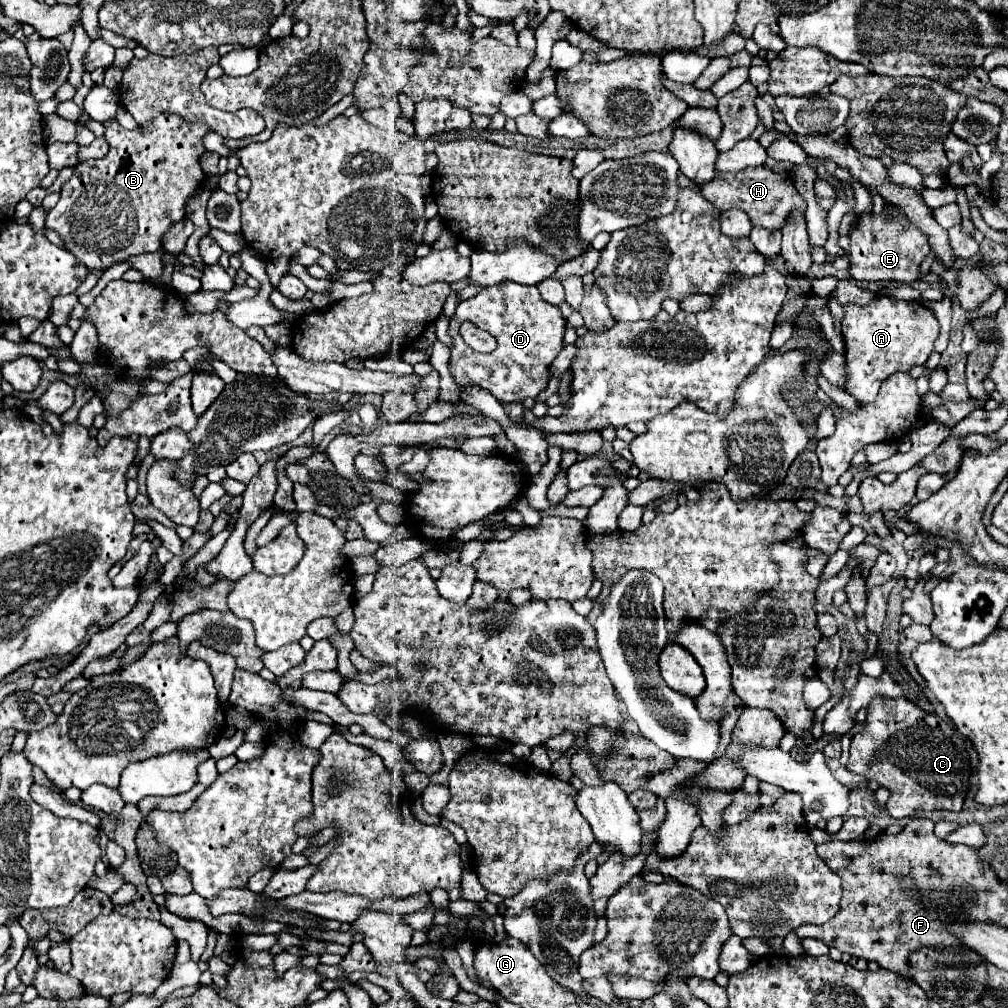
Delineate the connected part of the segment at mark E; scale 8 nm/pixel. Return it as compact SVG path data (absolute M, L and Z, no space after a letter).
M885 206L885 210L879 214L871 212L859 216L855 228L849 234L849 240L849 274L861 282L915 282L919 278L919 264L929 254L929 236L905 216L901 206Z

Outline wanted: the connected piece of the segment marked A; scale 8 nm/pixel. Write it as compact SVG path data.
M877 294L869 304L845 304L845 316L841 322L841 334L845 338L847 358L847 386L845 390L857 402L873 402L879 384L895 374L905 372L911 366L923 366L933 352L933 342L939 338L939 320L921 302L897 300L885 294Z

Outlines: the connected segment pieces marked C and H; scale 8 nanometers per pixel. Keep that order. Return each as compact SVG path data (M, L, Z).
M907 698L869 708L865 730L853 736L847 770L867 780L875 778L891 792L885 810L893 818L923 816L931 810L959 812L971 788L971 762L963 738L937 714L921 710Z
M763 166L759 168L745 168L743 172L717 172L715 180L701 186L703 198L713 202L719 210L731 210L739 208L749 214L751 222L757 226L763 226L767 230L781 230L783 220L787 220L787 212L791 208L807 208L805 200L793 186L791 174L775 174Z

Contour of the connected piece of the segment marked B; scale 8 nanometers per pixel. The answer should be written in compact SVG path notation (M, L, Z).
M159 116L155 118L155 122L151 122L149 128L135 128L135 130L125 130L117 124L117 120L109 120L105 122L105 138L109 142L109 154L101 160L87 160L87 162L79 162L75 166L75 172L73 176L63 184L61 188L61 198L57 202L57 206L47 214L47 220L45 220L45 226L51 228L51 230L57 230L61 234L61 238L65 240L67 244L67 250L77 256L79 260L83 260L83 264L87 264L89 270L99 270L99 268L109 268L117 262L121 262L125 256L135 256L135 254L147 254L147 252L155 252L161 248L161 236L171 228L171 224L179 222L185 218L187 214L187 202L193 194L197 194L201 188L203 188L203 182L205 182L205 172L201 170L201 164L199 164L199 156L205 152L203 144L201 144L201 138L209 132L209 128L203 124L203 122L185 122L177 116Z

